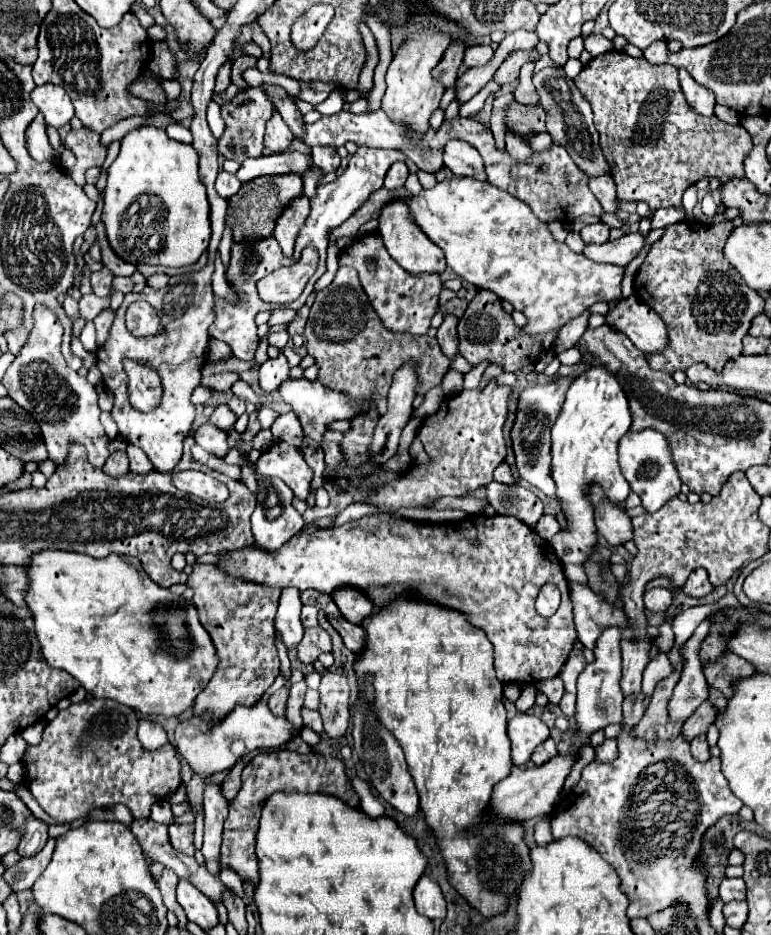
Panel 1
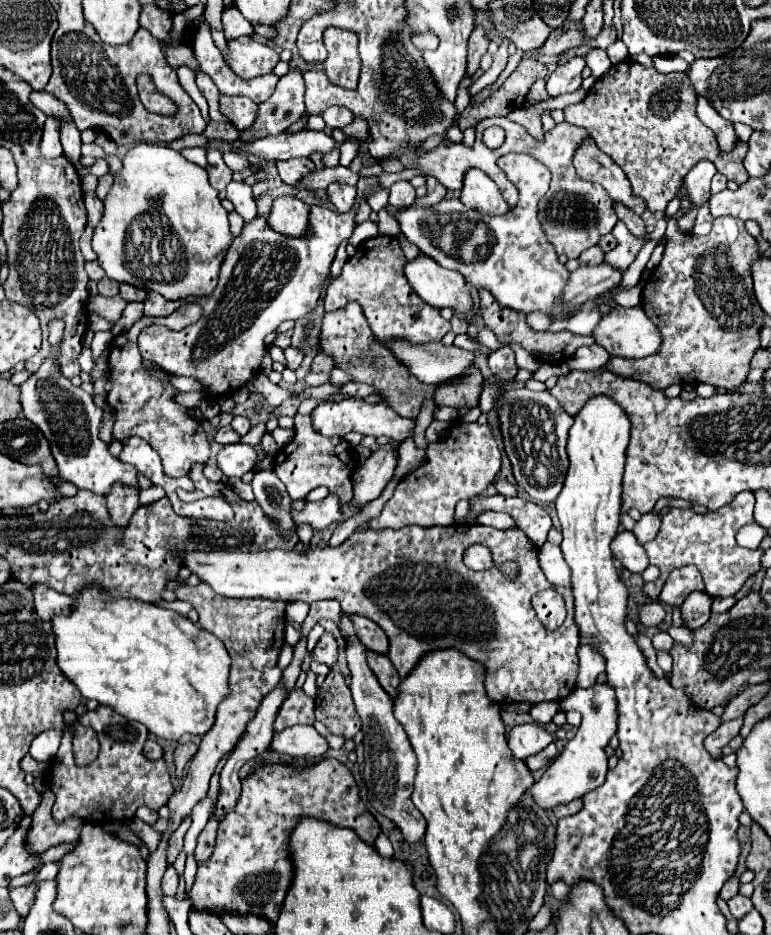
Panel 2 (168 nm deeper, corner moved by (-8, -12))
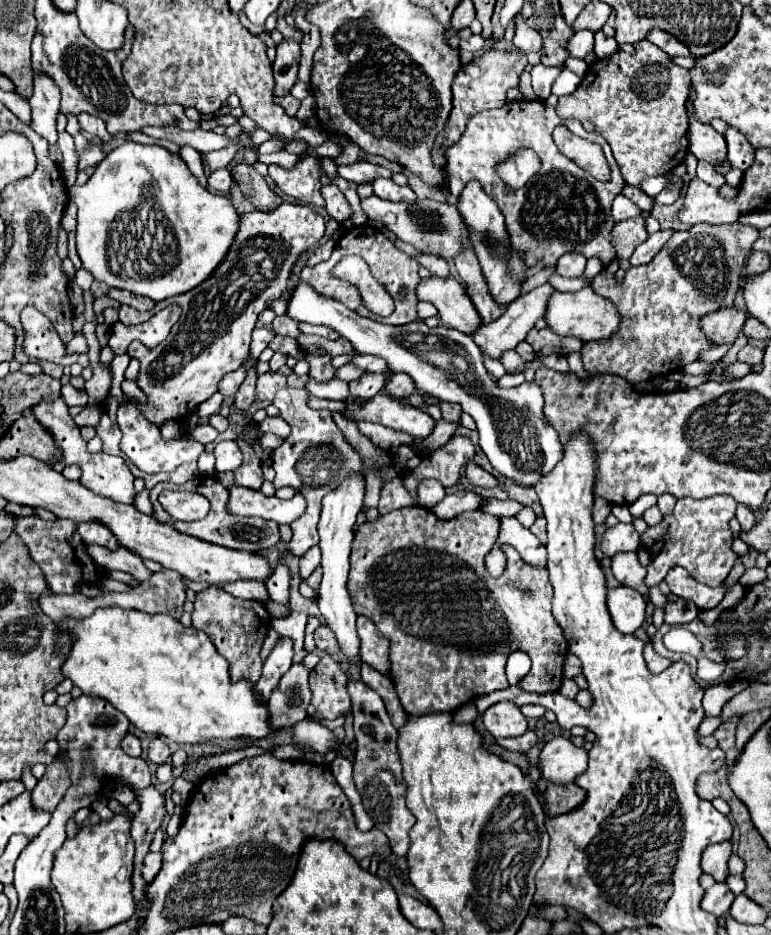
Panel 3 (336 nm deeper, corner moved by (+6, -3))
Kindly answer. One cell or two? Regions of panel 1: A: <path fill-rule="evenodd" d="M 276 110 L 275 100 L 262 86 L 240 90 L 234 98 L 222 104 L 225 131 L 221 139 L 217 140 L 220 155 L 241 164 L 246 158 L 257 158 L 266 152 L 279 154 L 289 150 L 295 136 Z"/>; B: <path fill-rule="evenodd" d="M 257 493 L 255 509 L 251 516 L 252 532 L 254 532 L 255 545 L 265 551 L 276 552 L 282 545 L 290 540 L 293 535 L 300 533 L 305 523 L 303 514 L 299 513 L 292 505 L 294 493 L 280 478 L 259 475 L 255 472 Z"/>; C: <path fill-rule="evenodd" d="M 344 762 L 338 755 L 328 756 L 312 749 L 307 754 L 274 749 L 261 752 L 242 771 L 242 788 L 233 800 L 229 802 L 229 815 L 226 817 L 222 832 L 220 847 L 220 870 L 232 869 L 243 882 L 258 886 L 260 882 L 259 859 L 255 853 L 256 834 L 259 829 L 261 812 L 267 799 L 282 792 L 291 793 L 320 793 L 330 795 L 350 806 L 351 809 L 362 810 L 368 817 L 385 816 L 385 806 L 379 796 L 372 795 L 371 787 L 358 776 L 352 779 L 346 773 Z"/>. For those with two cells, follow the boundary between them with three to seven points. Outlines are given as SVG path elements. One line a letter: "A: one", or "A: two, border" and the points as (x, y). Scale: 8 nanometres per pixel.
A: two, border (275, 110), (267, 120), (264, 128), (263, 147), (266, 151)
B: one
C: two, border (351, 779), (351, 786), (358, 796), (361, 809)

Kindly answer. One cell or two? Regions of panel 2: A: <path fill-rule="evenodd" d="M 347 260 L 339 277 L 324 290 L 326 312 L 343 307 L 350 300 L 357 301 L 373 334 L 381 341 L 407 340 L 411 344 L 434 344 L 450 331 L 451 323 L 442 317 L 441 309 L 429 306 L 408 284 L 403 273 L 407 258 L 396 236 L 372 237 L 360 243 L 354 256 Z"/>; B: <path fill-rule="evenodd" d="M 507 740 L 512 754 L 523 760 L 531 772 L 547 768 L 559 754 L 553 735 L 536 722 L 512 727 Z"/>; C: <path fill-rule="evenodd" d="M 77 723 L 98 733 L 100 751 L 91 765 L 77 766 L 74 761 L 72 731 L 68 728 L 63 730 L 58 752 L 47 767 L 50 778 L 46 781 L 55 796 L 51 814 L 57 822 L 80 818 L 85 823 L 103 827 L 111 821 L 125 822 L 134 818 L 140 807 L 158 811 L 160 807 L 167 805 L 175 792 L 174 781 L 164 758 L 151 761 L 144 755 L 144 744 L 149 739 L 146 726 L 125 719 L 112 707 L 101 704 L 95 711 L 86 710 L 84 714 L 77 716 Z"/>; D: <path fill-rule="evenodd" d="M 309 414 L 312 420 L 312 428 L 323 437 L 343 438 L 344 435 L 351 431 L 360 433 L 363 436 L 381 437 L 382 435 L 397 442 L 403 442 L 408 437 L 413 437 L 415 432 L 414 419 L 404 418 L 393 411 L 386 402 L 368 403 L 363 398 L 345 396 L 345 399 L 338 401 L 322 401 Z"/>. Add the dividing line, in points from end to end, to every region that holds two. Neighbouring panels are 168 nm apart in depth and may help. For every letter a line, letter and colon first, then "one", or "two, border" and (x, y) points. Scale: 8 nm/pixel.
A: one
B: two, border (553, 742), (550, 742), (543, 749), (523, 760)
C: one
D: one

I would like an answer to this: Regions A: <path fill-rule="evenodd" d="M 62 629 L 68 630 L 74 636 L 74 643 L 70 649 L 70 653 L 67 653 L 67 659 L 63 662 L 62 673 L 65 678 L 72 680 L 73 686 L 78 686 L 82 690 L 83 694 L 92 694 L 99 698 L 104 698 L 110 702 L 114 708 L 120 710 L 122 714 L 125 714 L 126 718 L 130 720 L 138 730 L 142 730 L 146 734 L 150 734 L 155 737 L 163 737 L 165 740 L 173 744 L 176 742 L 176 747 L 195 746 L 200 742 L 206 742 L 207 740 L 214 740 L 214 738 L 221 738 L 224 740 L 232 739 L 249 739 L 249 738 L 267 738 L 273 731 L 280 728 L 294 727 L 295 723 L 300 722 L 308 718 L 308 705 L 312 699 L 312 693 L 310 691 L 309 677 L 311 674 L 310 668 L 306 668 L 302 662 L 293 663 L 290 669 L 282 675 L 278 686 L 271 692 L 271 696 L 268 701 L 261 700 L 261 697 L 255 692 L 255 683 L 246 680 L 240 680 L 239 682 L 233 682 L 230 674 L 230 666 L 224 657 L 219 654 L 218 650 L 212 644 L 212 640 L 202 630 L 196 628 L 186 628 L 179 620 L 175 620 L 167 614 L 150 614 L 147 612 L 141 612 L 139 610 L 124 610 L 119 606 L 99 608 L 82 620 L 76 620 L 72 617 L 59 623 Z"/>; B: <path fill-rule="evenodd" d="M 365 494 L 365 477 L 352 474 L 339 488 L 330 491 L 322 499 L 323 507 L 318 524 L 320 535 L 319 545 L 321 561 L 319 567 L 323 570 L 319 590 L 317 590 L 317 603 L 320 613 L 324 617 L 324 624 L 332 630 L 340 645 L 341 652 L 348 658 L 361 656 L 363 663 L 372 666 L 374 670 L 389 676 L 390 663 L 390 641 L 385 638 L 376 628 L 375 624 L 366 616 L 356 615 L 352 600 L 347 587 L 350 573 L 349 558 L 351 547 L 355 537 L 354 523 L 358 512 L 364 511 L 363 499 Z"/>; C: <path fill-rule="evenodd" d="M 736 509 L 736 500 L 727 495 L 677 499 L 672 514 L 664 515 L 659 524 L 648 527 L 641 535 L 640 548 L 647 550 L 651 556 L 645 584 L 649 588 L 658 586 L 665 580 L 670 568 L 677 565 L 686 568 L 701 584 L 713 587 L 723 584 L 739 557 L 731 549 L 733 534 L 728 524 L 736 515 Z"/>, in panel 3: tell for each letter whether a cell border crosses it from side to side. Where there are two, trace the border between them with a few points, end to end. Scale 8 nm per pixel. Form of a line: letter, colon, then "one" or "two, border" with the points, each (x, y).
A: two, border (267, 701), (269, 724), (273, 730)
B: two, border (357, 615), (356, 632), (360, 643), (359, 653)
C: one

